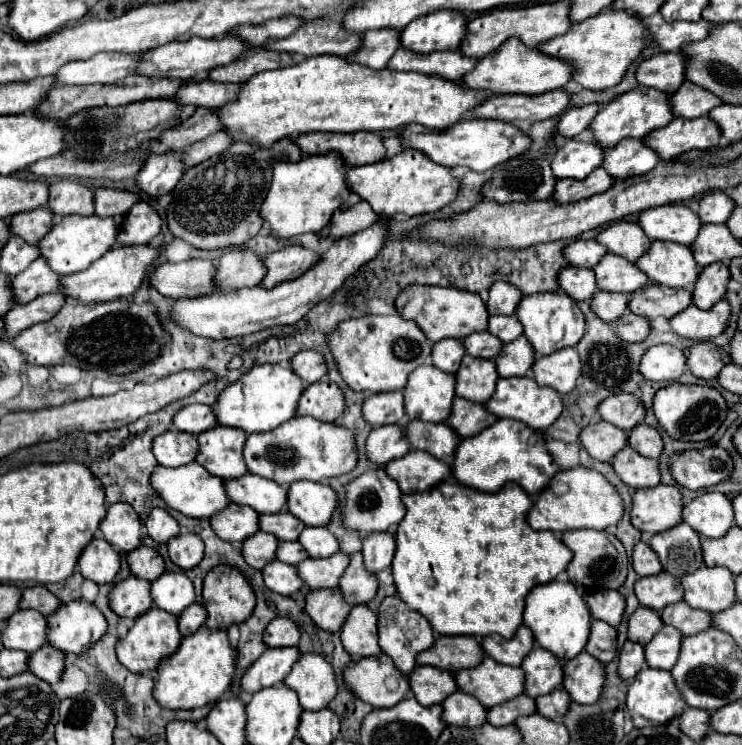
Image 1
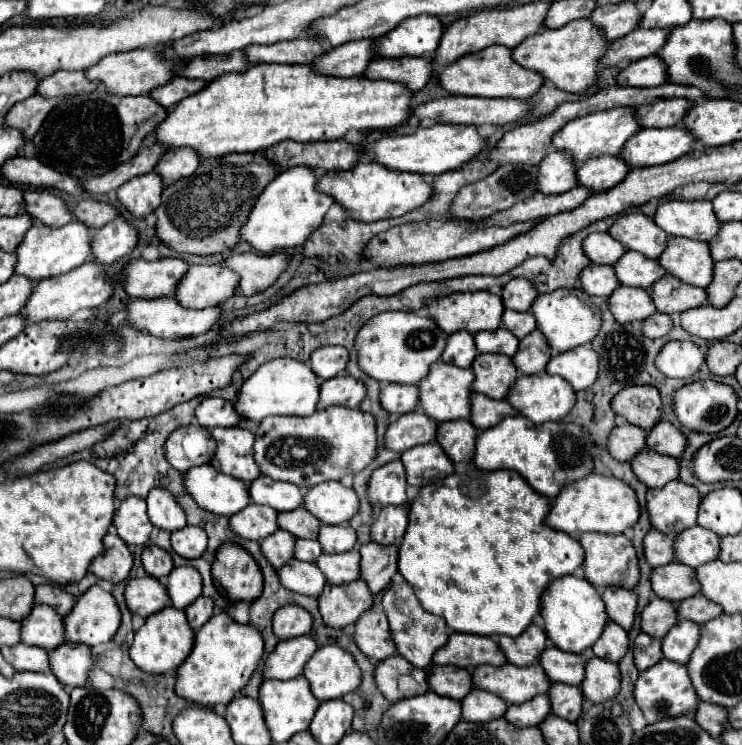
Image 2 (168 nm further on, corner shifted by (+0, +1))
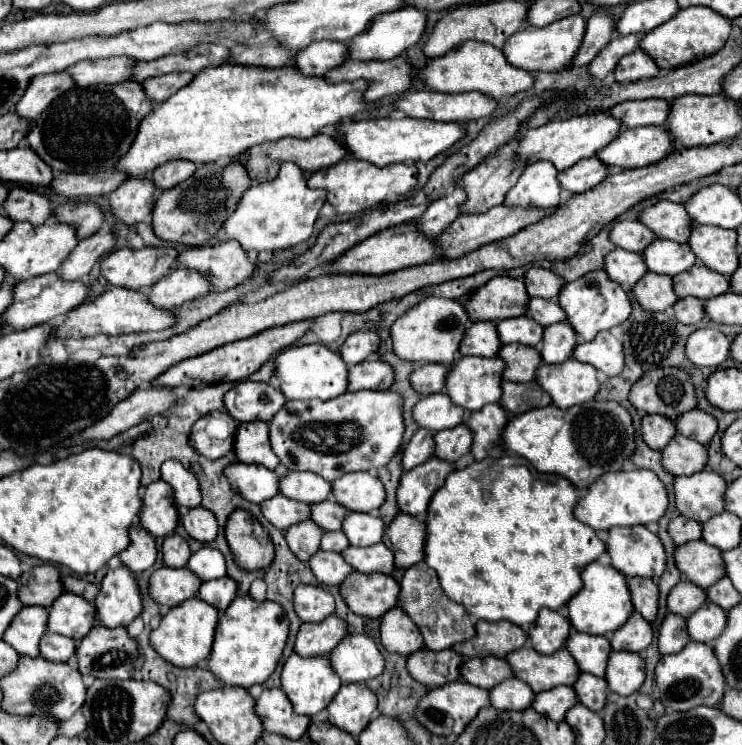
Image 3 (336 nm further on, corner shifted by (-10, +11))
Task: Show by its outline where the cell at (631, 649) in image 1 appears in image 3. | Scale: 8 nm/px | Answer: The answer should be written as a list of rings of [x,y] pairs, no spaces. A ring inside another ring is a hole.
[[[668,614],[658,630],[658,650],[660,654],[676,654],[688,642],[686,620],[682,616]]]

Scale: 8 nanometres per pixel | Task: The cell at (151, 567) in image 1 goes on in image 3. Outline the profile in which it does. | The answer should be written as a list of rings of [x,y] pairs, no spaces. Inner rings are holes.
[[[170,534],[164,538],[162,544],[162,556],[164,556],[164,564],[172,566],[172,568],[182,568],[186,566],[188,558],[190,558],[190,548],[186,544],[186,540],[178,534]]]

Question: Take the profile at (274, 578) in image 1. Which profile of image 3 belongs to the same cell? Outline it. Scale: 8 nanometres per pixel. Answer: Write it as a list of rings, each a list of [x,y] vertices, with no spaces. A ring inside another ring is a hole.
[[[318,550],[316,556],[312,556],[312,560],[308,560],[308,566],[312,568],[312,574],[316,576],[316,580],[326,586],[342,584],[344,578],[352,572],[352,566],[348,566],[338,552]]]

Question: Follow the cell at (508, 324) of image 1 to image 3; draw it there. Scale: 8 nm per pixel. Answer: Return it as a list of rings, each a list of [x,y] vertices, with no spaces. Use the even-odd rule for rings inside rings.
[[[530,298],[526,316],[536,320],[540,326],[548,326],[548,324],[556,324],[556,322],[566,320],[560,304],[554,300],[544,300],[544,298]]]

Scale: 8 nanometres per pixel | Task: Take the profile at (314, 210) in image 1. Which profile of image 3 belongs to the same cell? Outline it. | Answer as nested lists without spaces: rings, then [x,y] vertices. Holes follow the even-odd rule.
[[[284,162],[278,176],[270,182],[254,184],[240,200],[236,212],[224,222],[224,232],[238,240],[246,250],[278,250],[290,248],[308,240],[314,232],[314,222],[326,202],[324,190],[308,188],[308,178],[302,168]]]

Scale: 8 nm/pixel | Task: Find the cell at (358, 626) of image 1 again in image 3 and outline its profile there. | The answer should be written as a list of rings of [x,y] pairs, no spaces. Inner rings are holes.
[[[400,608],[388,610],[380,620],[380,640],[388,652],[410,656],[422,650],[422,636],[416,624]]]

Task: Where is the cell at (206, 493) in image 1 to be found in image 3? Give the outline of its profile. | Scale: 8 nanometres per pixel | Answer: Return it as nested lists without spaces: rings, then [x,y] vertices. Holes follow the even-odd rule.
[[[234,462],[224,468],[224,476],[238,496],[244,496],[244,500],[254,504],[260,504],[278,494],[280,474],[264,466]]]

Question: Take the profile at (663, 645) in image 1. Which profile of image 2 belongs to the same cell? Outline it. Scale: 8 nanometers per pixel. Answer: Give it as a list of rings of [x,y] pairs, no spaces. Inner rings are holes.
[[[680,620],[670,630],[670,634],[666,634],[662,638],[664,658],[686,664],[686,660],[690,660],[690,654],[698,644],[698,640],[700,640],[700,624],[696,624],[692,620]]]

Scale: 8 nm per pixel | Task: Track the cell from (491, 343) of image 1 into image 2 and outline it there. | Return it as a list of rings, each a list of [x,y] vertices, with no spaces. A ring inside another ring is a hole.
[[[498,328],[498,330],[492,330],[492,332],[478,332],[474,336],[476,340],[476,348],[480,352],[490,352],[490,354],[516,354],[518,350],[518,338],[506,330],[506,328]]]

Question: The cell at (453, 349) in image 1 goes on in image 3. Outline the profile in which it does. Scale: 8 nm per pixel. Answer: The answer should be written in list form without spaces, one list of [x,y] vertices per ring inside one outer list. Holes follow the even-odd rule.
[[[472,322],[468,326],[468,332],[464,334],[464,340],[460,342],[458,350],[464,356],[468,354],[468,356],[492,358],[498,354],[500,346],[502,346],[502,342],[496,336],[496,324],[494,322]]]

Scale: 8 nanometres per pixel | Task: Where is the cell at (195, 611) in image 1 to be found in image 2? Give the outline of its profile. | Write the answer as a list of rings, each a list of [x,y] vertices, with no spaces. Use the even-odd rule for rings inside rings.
[[[200,596],[186,608],[188,622],[194,630],[198,630],[202,624],[206,624],[206,620],[210,620],[212,614],[214,614],[214,598],[210,598],[210,596]]]

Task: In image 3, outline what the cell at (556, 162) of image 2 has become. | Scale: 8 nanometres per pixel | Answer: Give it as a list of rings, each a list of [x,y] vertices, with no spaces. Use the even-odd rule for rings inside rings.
[[[548,160],[530,164],[520,176],[518,184],[506,194],[506,206],[538,206],[550,208],[560,204],[560,182],[556,180],[556,168]]]

